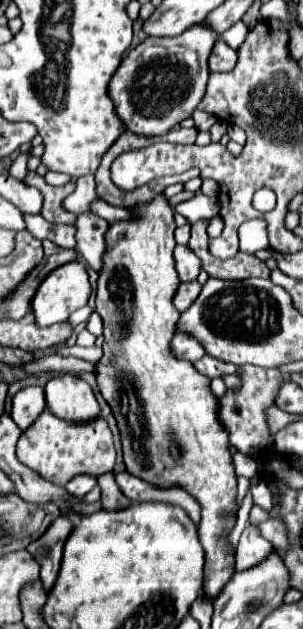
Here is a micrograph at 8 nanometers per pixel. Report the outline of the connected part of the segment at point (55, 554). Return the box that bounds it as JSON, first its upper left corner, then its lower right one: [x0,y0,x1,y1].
[29,517,73,593]

